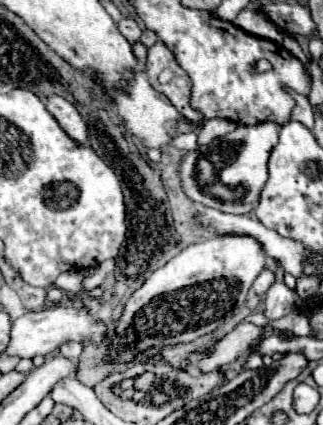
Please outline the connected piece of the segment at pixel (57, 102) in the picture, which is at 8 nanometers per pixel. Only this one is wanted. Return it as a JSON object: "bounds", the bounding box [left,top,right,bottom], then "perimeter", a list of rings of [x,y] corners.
{"bounds":[47,96,89,146],"perimeter":[[[49,96],[47,98],[47,110],[55,116],[59,126],[67,132],[67,136],[79,144],[79,146],[89,146],[89,128],[87,122],[81,118],[77,108],[67,102],[61,96]]]}

